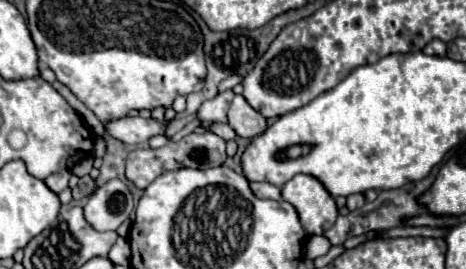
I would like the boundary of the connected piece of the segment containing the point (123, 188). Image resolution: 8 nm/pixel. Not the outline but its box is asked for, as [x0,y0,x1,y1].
[82,178,134,232]

